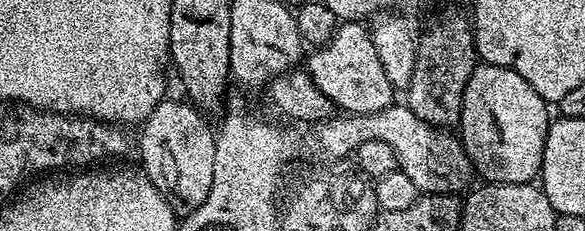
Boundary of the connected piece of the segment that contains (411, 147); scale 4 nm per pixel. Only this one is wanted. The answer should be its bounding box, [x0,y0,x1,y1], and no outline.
[315,103,473,194]

